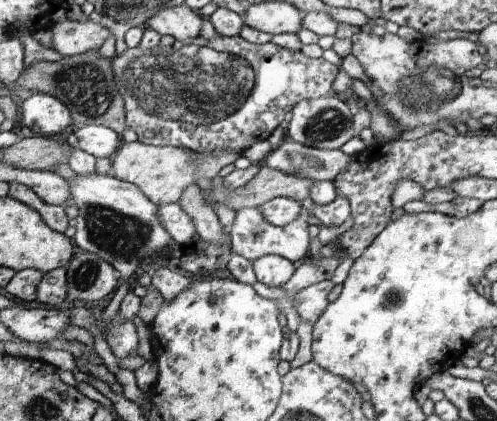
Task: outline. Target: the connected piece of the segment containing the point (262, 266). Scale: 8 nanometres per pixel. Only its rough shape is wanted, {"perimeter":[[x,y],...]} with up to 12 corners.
{"perimeter":[[267,255],[252,261],[257,281],[282,287],[296,271],[290,260]]}

